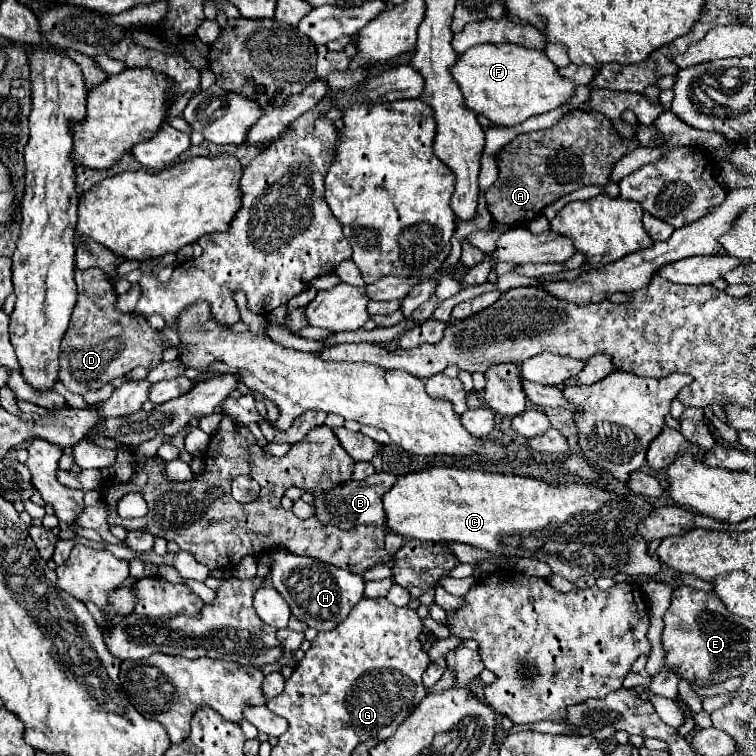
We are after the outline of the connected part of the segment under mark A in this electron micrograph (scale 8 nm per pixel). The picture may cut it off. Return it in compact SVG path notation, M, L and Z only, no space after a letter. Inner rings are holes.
M568 112L556 126L542 132L518 134L500 150L496 158L500 168L498 180L484 192L488 212L496 224L526 226L546 206L584 186L602 186L602 194L618 198L620 190L610 174L614 164L634 148L638 148L636 140L620 136L604 114Z

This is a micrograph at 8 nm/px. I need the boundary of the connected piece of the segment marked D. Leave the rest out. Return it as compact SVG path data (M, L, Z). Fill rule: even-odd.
M100 268L76 270L78 302L72 312L70 326L60 344L60 382L74 394L98 390L118 376L126 376L132 368L156 368L162 362L168 342L152 330L142 314L124 314L116 308L118 294L106 272Z

